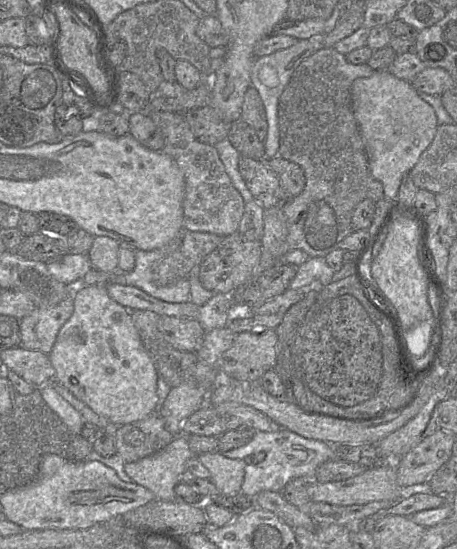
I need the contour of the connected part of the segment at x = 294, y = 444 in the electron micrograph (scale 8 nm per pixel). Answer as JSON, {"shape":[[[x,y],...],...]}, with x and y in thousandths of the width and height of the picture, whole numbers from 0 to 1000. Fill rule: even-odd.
{"shape":[[[628,781],[595,787],[560,785],[538,811],[495,821],[488,831],[536,842],[527,900],[558,907],[571,894],[615,896],[646,871],[687,871],[691,854],[735,834],[735,814],[716,805],[665,798]]]}

